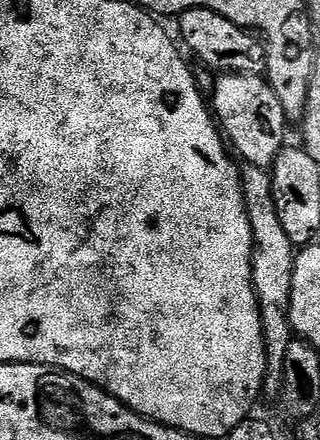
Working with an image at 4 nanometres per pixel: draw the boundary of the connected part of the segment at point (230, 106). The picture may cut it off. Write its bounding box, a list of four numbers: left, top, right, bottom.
[211,75,287,169]

